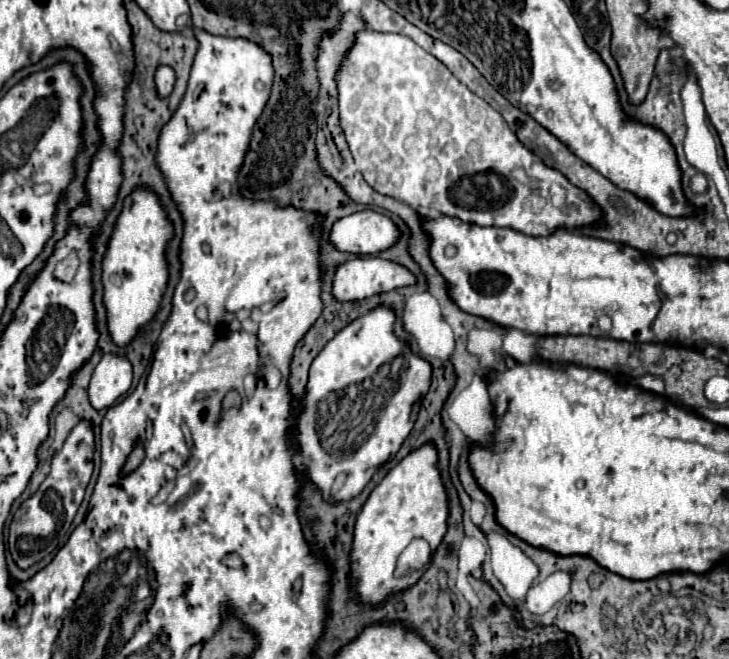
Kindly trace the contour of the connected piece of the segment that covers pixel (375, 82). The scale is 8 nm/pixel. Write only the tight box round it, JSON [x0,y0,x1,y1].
[338,29,602,235]

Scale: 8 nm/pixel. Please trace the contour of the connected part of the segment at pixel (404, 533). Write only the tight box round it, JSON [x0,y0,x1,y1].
[350,443,448,605]

